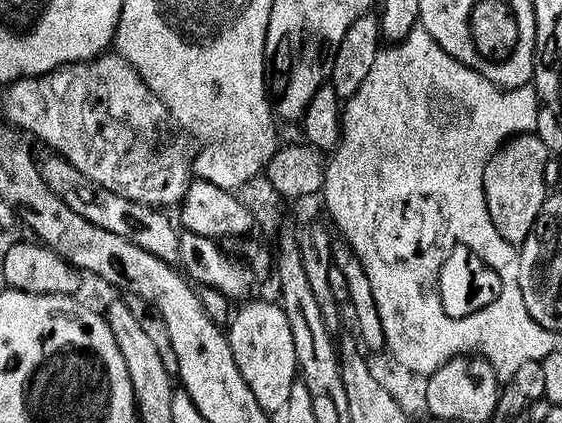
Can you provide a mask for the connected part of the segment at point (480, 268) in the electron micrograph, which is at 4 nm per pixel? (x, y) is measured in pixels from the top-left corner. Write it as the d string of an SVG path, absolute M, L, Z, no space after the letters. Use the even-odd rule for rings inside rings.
M420 25L403 42L386 46L377 54L375 65L371 65L371 73L367 73L367 81L363 81L359 93L355 93L344 104L341 141L332 152L325 168L323 207L327 215L329 211L334 225L345 234L342 235L344 242L356 251L367 277L371 277L371 290L375 292L375 305L379 305L379 321L383 321L388 354L393 354L394 361L399 366L406 367L413 375L428 377L453 359L480 357L488 361L498 380L508 381L512 375L519 373L522 365L538 362L538 326L531 313L527 313L527 305L523 305L523 289L519 285L519 251L514 244L499 237L499 229L495 229L491 221L491 213L485 200L485 166L489 164L489 158L500 151L510 139L516 139L518 135L534 134L542 109L537 90L531 85L514 91L496 87L475 69L455 61L455 57L448 55L437 44L435 37L431 37L431 33L427 33L427 29Z

